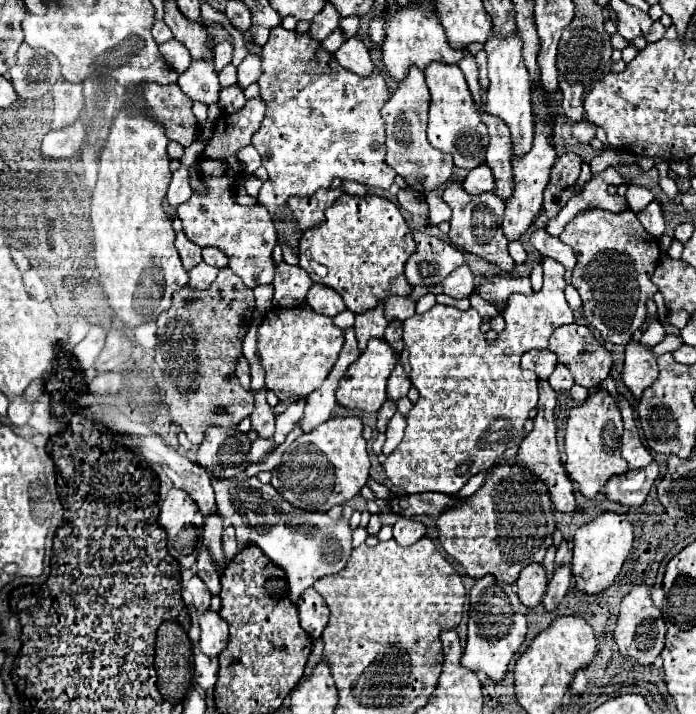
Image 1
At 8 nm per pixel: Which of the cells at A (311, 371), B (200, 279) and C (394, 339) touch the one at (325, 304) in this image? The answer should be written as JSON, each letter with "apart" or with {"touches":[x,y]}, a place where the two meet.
{"A":{"touches":[317,311]},"B":"apart","C":"apart"}

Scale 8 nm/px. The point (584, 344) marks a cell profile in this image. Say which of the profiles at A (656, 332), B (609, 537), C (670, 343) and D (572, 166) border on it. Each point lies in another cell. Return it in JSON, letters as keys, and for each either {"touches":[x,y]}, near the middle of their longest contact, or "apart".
{"A":"apart","B":"apart","C":"apart","D":"apart"}

